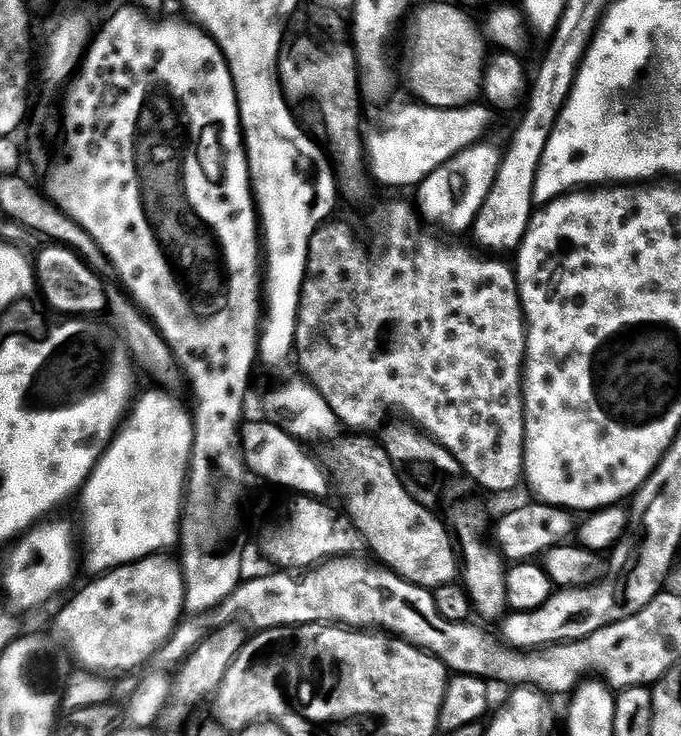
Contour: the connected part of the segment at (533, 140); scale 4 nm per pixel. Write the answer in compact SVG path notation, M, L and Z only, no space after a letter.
M542 114L521 115L522 121L512 140L512 144L503 155L500 172L496 176L495 185L491 188L483 208L473 224L473 233L486 246L496 250L517 249L528 231L528 224L534 215L532 196L535 195L536 172L544 156L551 133L555 131L557 116Z

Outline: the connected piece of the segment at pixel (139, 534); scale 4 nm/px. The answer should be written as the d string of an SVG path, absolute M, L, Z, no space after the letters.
M155 391L135 401L82 489L82 564L84 560L85 566L96 572L92 574L111 572L124 564L163 553L177 543L180 535L188 466L192 462L194 420L180 409L172 394Z

